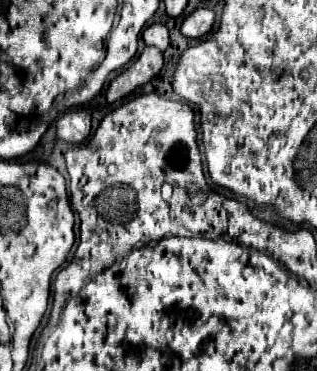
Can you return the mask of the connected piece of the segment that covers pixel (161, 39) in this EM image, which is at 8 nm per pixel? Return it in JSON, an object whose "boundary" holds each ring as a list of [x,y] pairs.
{"boundary":[[[153,23],[143,31],[143,41],[145,45],[153,45],[159,51],[165,51],[169,47],[169,33],[163,23]]]}

